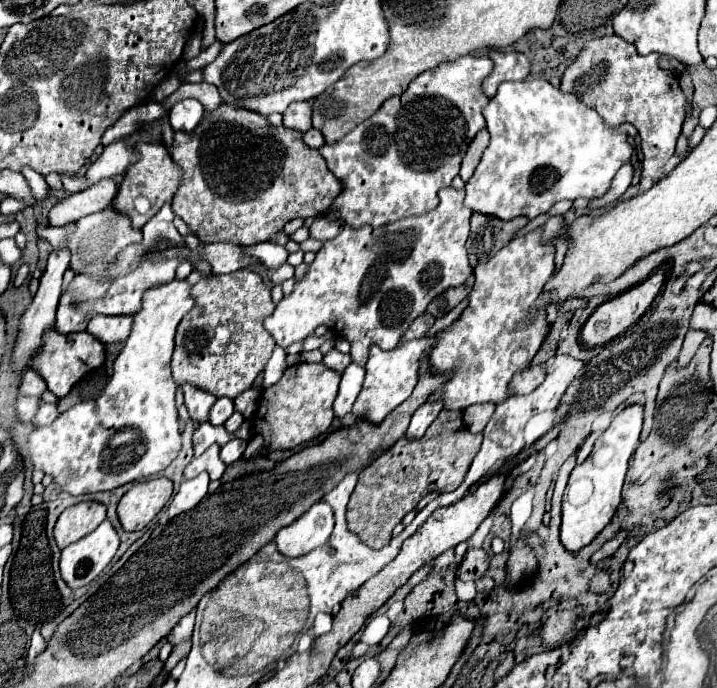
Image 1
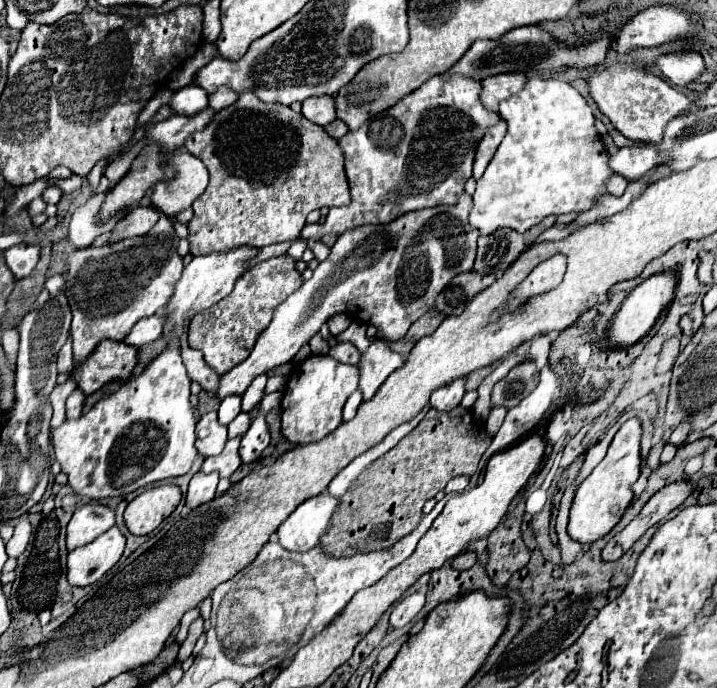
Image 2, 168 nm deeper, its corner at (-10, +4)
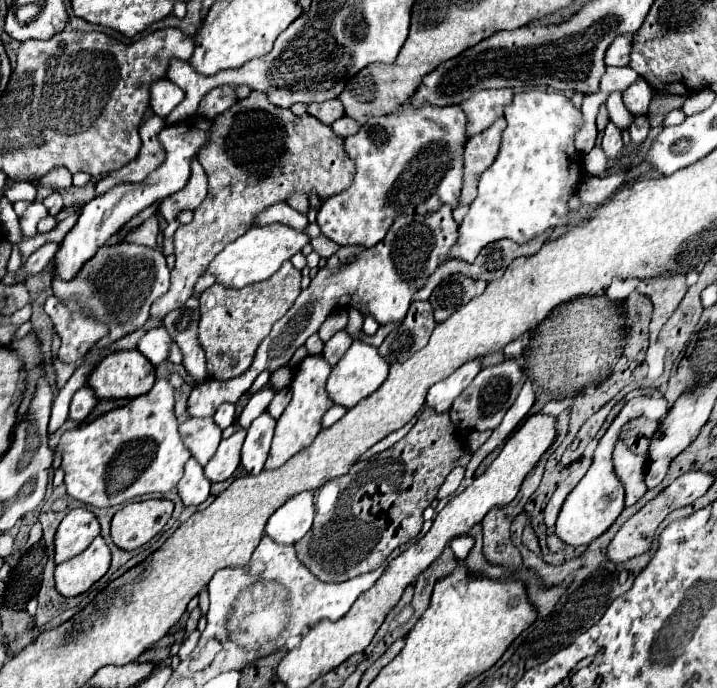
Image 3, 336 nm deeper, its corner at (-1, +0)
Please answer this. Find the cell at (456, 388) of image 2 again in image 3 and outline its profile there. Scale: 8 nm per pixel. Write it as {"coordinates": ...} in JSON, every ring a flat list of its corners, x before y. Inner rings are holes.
{"coordinates":[[470,359,468,363,464,363,450,377,430,387,426,405,434,407,438,413,450,411,452,401,472,383,472,379,478,375,480,369,482,369,482,359]]}

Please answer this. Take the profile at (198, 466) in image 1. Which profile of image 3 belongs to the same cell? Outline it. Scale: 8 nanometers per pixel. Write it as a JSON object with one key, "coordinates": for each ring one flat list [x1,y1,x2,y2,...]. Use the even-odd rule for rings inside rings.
{"coordinates":[[240,429,240,431,232,433,228,439,220,441,218,451,204,467,204,473,212,483,214,481,226,481,232,477,232,473,240,465,240,449,242,449,244,437,246,437,246,429]]}

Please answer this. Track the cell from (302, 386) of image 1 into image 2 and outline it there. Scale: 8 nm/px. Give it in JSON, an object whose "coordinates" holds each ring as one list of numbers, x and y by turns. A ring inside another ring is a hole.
{"coordinates":[[311,355,287,379,281,399,281,435,291,443,319,441,341,423,341,411,349,395,359,385,357,365,345,365,329,355]]}

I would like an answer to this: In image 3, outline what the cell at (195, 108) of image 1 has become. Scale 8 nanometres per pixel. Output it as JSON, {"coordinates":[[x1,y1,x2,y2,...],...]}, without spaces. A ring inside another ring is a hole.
{"coordinates":[[168,79,150,85,150,107,160,117,168,117,182,99,184,99,184,91,174,83,170,83]]}

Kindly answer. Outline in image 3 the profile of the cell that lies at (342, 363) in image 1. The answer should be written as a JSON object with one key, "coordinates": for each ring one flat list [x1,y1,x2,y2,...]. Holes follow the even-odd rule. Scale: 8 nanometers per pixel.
{"coordinates":[[346,329,334,333,332,339,326,341,326,345,324,345,324,353,322,353,324,359,334,367,342,359,342,355,348,351,348,347,352,345,352,341,354,339,350,337,350,333]]}

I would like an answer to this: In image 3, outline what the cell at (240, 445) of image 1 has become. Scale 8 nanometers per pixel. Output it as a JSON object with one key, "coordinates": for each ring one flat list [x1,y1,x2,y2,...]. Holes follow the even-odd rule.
{"coordinates":[[262,413,248,427,248,437,242,447,242,467,252,475,258,475,264,469,264,461,274,435,274,425,276,419,272,419,270,413]]}

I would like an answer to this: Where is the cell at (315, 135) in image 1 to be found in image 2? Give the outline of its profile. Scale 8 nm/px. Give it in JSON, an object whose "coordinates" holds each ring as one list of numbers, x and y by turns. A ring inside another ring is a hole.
{"coordinates":[[339,119,331,121,331,123,325,127,325,133,327,133,327,135,331,135,333,139,339,139,339,137,343,137,347,131,349,131,349,129,347,129,347,125,345,125,343,121,339,121]]}

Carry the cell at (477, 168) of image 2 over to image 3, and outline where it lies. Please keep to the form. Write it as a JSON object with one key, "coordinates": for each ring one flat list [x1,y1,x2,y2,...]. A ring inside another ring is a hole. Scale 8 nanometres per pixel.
{"coordinates":[[500,117,492,127,486,131,474,135,466,141,462,163,464,163,464,183,462,183,462,195,458,197,460,205,470,205,476,199,476,187,480,175,494,163,498,157,498,147,502,141,502,131,506,129,506,119]]}

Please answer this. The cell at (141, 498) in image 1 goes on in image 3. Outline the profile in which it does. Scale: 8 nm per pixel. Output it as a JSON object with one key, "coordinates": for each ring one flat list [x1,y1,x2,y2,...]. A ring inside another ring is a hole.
{"coordinates":[[148,499,124,505,110,523,110,537,116,547,134,551,158,535,172,517,174,503,168,499]]}

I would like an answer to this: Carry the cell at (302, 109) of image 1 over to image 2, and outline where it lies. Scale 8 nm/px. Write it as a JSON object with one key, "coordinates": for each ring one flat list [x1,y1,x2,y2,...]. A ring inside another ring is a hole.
{"coordinates":[[323,95,323,97,305,99,301,113,303,113,309,121,325,127,327,123,331,123,331,121,335,119,335,103,333,103,333,97]]}

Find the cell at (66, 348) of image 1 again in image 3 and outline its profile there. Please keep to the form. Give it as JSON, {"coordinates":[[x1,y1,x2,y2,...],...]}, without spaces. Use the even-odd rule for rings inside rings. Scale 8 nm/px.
{"coordinates":[[118,351,100,361,88,385,96,391,98,399,120,399,146,393,154,379,156,369,140,351]]}

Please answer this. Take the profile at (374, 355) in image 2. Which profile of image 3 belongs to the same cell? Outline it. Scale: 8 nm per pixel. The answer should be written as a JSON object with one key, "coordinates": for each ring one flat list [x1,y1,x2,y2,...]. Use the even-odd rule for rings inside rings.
{"coordinates":[[354,341,352,347,346,351,346,355,338,361,338,365,332,369,328,377,328,395,336,405,342,405,346,409,356,407,362,399,372,395,388,377,388,363,380,357,378,349,372,345,366,345,362,341]]}

